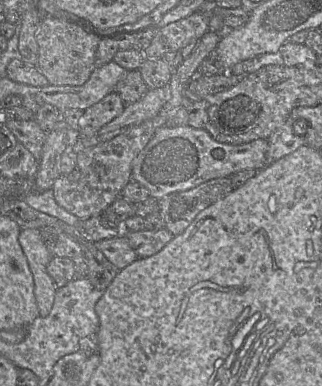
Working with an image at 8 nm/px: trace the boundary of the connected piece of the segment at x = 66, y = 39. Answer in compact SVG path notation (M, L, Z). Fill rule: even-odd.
M40 16L37 33L39 56L37 68L47 78L49 84L57 86L80 86L92 77L97 68L97 52L100 40L80 26L53 18Z

